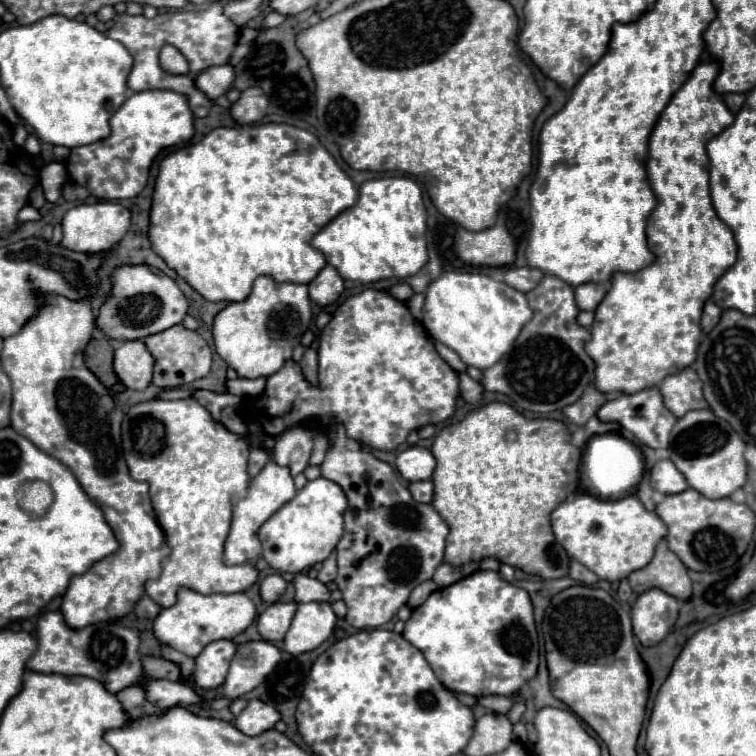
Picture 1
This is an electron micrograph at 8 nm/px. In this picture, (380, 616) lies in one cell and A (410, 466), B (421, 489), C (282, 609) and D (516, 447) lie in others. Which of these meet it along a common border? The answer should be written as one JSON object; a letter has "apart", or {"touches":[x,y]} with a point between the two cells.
{"A":{"touches":[398,474]},"B":{"touches":[413,497]},"C":"apart","D":{"touches":[446,523]}}

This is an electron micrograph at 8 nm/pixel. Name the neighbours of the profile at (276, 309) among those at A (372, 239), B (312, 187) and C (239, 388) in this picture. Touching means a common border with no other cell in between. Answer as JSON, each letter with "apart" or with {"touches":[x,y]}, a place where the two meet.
{"A":"apart","B":{"touches":[272,279]},"C":{"touches":[253,378]}}

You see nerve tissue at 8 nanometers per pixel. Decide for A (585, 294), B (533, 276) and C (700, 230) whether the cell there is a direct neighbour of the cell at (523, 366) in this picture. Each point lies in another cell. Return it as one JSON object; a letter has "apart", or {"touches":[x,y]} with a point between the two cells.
{"A":{"touches":[575,300]},"B":{"touches":[536,286]},"C":{"touches":[590,356]}}

